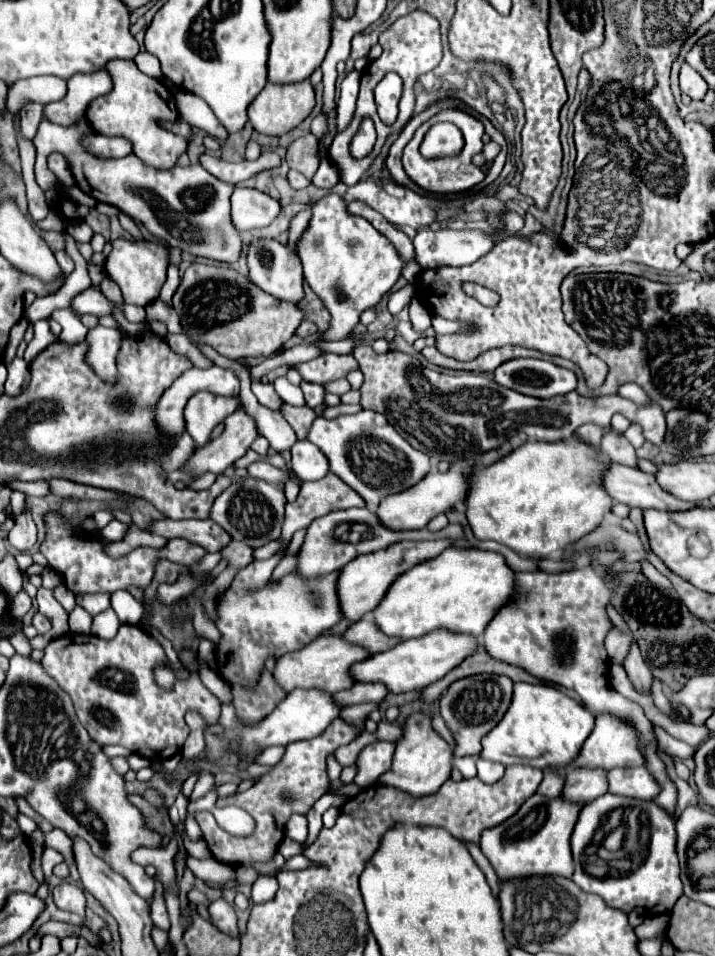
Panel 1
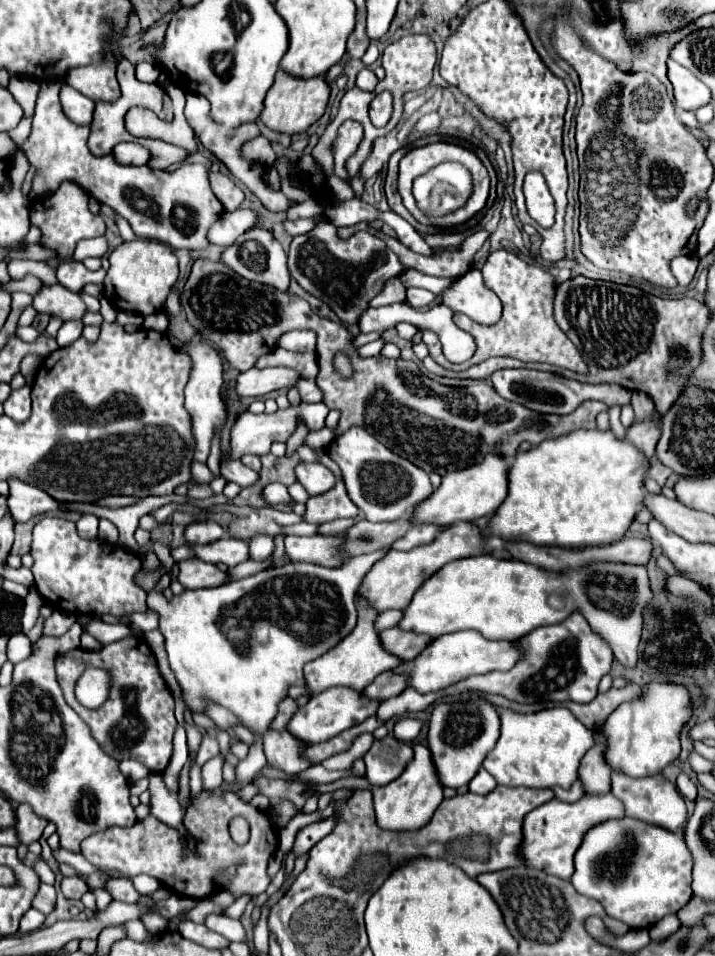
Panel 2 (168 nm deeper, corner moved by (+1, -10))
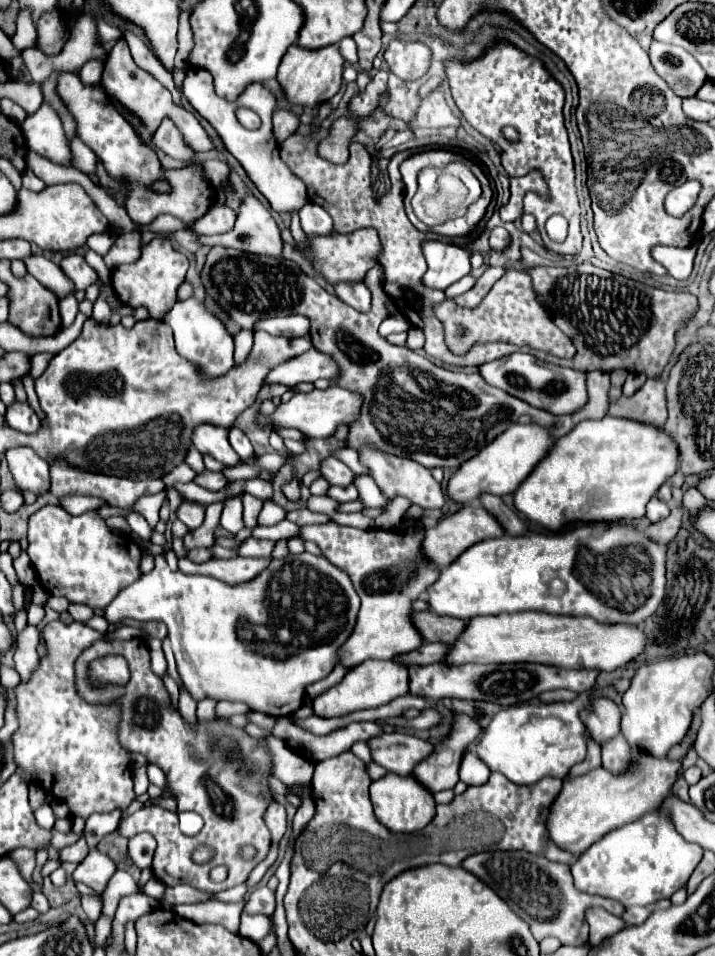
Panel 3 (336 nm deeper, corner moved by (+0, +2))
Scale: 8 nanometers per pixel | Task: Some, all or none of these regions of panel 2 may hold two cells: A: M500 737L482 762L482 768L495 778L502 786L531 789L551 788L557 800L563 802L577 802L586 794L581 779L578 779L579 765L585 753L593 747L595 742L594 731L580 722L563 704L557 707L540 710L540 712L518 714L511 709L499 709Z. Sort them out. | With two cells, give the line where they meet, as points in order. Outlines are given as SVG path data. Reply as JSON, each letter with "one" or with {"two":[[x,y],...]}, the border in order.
{"A":{"two":[[577,778],[569,787],[564,788],[557,785],[552,788]]}}

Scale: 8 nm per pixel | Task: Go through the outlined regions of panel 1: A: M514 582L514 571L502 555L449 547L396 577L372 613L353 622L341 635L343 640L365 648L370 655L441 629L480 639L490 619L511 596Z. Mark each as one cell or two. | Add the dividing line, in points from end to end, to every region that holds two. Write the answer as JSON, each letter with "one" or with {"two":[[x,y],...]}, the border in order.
{"A":{"two":[[371,613],[373,622],[383,633],[401,640]]}}

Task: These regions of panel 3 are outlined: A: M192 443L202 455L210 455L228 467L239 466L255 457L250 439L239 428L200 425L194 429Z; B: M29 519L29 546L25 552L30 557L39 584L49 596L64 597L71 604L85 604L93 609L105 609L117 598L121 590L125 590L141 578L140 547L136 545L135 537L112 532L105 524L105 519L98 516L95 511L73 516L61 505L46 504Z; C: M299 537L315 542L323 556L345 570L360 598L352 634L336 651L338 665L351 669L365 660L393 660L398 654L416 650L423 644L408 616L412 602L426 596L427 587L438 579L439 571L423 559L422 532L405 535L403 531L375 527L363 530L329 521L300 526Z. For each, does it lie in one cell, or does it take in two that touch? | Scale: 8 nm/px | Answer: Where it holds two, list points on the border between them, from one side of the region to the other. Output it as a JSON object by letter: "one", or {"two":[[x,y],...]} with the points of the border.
{"A":{"two":[[229,428],[229,444],[244,461]]},"B":"one","C":"one"}

